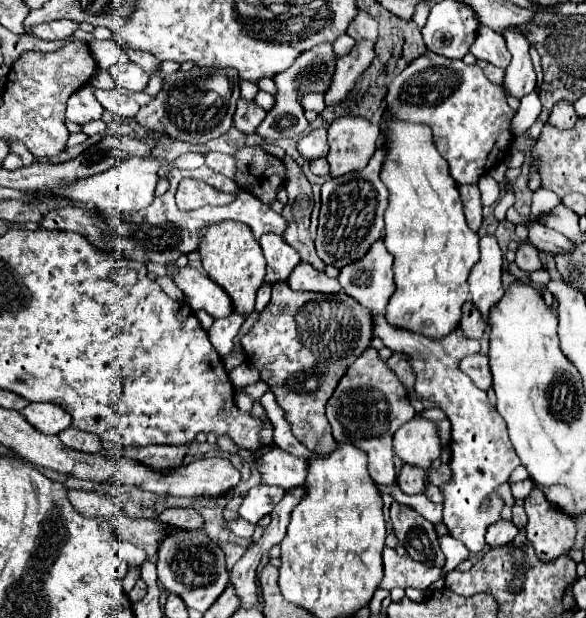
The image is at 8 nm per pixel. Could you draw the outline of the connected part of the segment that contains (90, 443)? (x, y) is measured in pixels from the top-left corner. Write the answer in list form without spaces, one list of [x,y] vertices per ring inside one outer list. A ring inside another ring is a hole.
[[[68,427],[62,433],[58,433],[60,441],[66,443],[66,447],[76,449],[76,451],[84,451],[84,453],[100,453],[102,441],[98,439],[98,435],[94,433],[86,433],[86,431],[78,431],[76,427]]]

